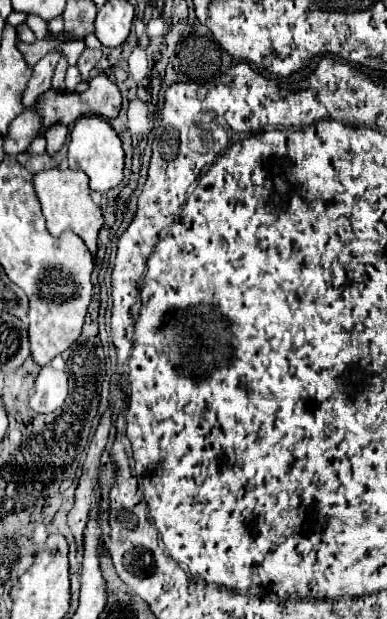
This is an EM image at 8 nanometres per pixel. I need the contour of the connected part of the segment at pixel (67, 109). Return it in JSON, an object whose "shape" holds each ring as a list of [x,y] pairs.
{"shape":[[[95,76],[89,82],[89,90],[85,92],[57,92],[49,90],[41,102],[41,114],[45,120],[45,128],[55,122],[63,122],[65,126],[73,124],[81,116],[101,116],[101,118],[115,118],[121,108],[121,94],[119,88],[107,76]]]}

